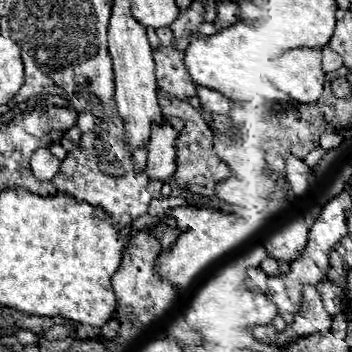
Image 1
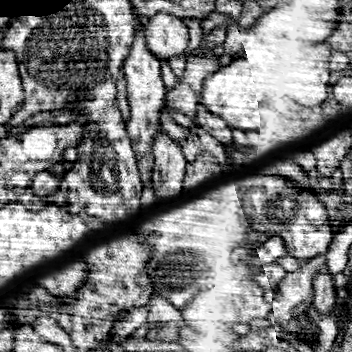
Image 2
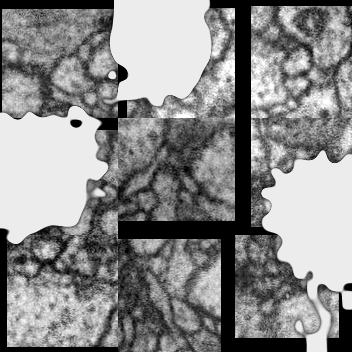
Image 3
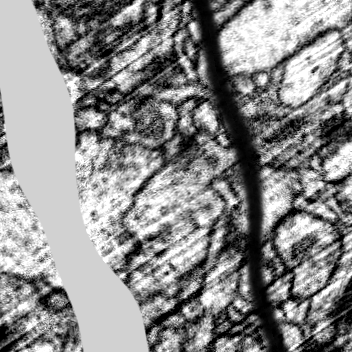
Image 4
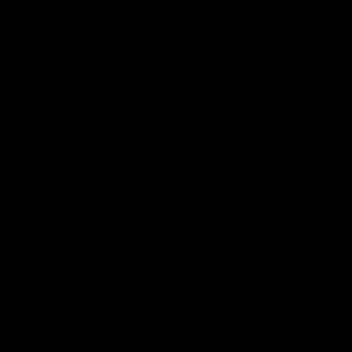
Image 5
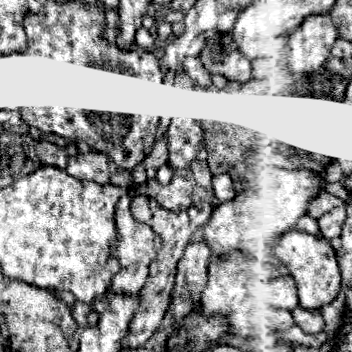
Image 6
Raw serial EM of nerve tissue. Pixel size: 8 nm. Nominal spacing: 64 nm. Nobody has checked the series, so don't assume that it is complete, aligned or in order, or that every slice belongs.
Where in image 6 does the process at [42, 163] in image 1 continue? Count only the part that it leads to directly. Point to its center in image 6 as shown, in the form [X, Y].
[48, 154]

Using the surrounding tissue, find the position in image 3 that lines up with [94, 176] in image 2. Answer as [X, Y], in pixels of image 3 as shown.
[90, 242]

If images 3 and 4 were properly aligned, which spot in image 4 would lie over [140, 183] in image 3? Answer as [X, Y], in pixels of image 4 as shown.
[185, 297]

